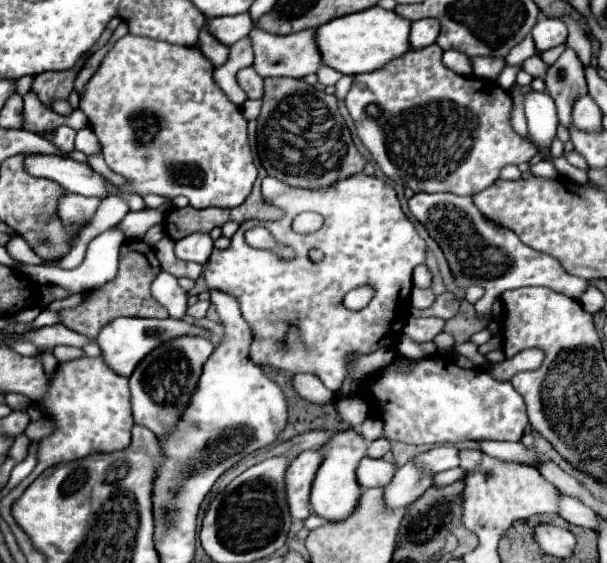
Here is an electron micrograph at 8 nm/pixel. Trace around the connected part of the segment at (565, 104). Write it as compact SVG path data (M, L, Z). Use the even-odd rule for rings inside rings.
M565 49L561 57L545 73L545 91L553 97L557 105L559 123L571 129L571 109L573 101L587 95L587 81L581 61L573 49Z

